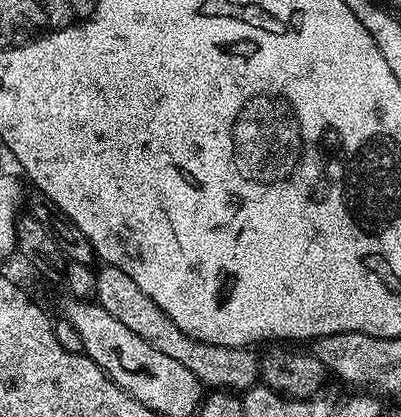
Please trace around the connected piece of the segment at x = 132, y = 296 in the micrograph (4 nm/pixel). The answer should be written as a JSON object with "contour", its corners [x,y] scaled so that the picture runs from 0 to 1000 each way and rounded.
{"contour":[[[267,633],[252,635],[239,647],[237,722],[254,739],[264,739],[269,753],[284,758],[284,767],[314,777],[324,796],[337,796],[342,806],[354,806],[354,815],[384,825],[394,844],[414,844],[414,854],[426,854],[429,861],[444,863],[444,873],[474,882],[474,892],[484,892],[489,909],[511,928],[606,940],[641,923],[643,859],[641,851],[626,849],[626,837],[596,830],[526,830],[464,806],[464,796],[454,796],[434,777],[434,767],[424,767],[424,758],[414,758],[414,748],[404,748],[404,739],[394,739],[394,729],[384,729],[384,719],[374,719],[364,700],[354,700],[354,691],[344,691],[344,681],[334,681],[334,671],[314,662],[314,652],[287,647]]]}

